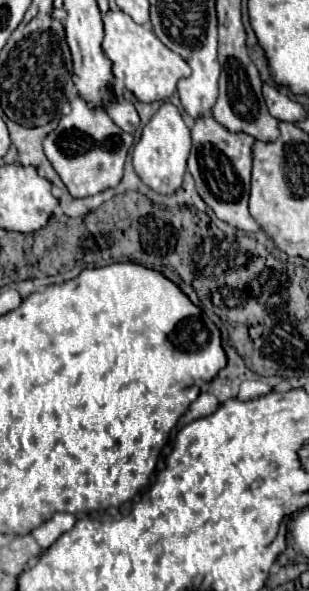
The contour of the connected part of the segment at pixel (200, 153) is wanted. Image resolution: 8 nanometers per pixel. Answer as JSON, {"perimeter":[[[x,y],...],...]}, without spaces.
{"perimeter":[[[210,115],[200,117],[192,129],[192,153],[188,159],[188,171],[194,177],[196,191],[202,201],[216,213],[224,223],[242,229],[258,231],[260,225],[248,213],[248,195],[250,195],[250,171],[252,171],[252,137],[246,133],[228,133],[220,123]]]}

